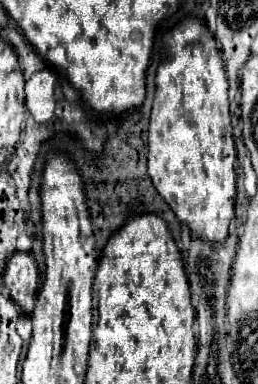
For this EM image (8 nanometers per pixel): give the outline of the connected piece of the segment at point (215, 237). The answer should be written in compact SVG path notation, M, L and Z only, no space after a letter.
M189 19L189 25L177 25L173 31L169 31L163 37L163 43L165 43L165 49L167 49L169 57L163 59L159 69L157 69L157 91L155 91L151 123L149 123L149 165L147 165L147 173L149 173L157 193L171 205L177 219L187 225L191 237L197 237L197 239L207 241L207 243L223 243L229 237L229 227L231 227L231 221L235 217L235 193L237 193L237 189L235 189L235 177L237 177L235 175L235 161L237 161L237 153L235 153L235 143L233 143L233 127L231 127L229 101L227 101L227 77L225 77L225 69L223 69L221 51L217 49L217 41L211 35L211 31L197 19Z

